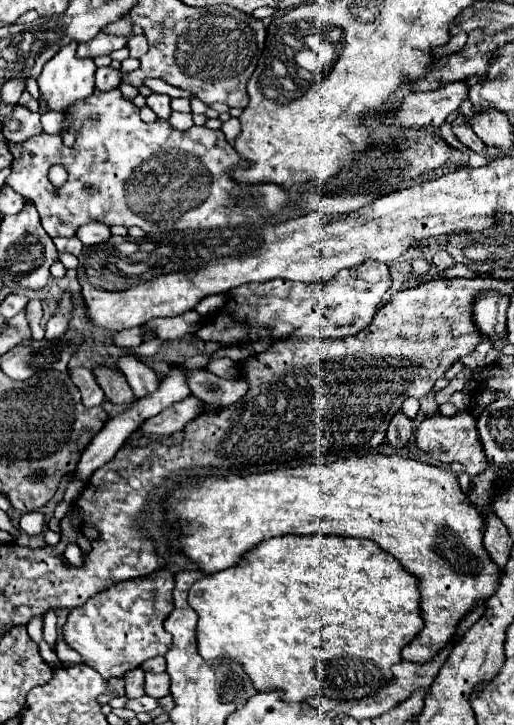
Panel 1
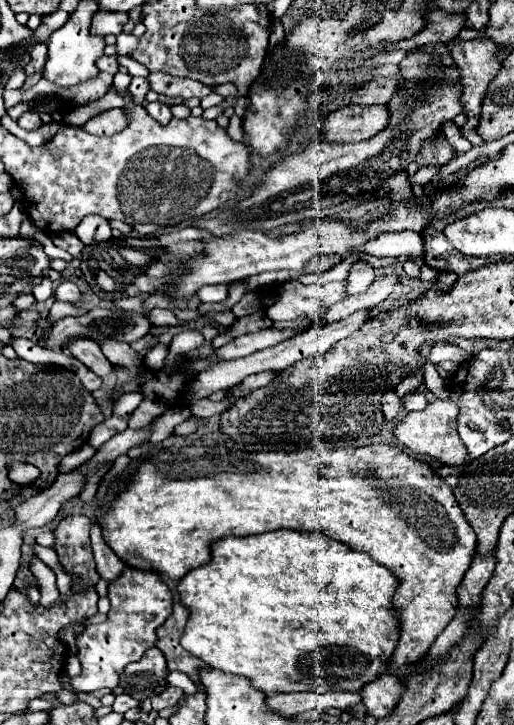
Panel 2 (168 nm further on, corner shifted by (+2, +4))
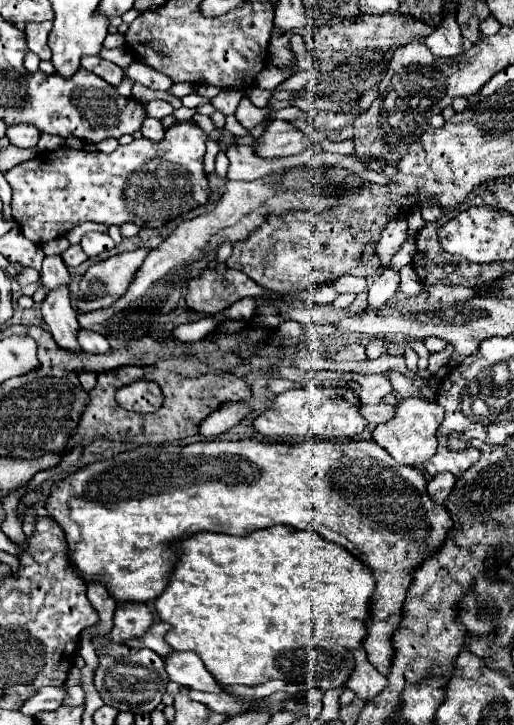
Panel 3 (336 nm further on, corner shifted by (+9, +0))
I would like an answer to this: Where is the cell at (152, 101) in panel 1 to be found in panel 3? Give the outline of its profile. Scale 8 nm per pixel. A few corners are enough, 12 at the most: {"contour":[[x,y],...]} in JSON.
{"contour":[[146,118],[142,136],[160,142],[164,140],[164,128],[160,120]]}

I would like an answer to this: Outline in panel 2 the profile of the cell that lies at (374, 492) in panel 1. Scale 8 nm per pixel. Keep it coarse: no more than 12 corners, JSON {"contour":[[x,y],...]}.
{"contour":[[391,444],[141,462],[99,524],[181,580],[323,532],[401,580],[389,666],[451,622],[477,536]]}

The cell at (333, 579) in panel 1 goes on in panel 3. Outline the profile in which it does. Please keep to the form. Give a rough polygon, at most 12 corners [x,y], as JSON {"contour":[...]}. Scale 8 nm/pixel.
{"contour":[[284,524],[176,542],[154,600],[220,684],[332,690],[372,572]]}

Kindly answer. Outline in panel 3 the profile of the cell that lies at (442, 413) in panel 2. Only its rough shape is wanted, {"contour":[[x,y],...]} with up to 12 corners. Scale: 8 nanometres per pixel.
{"contour":[[402,398],[372,430],[396,462],[420,466],[436,452],[444,410]]}

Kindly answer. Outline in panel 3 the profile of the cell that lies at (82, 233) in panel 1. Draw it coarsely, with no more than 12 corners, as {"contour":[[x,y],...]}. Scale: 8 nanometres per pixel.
{"contour":[[88,232],[80,246],[88,256],[114,248],[114,240],[102,232]]}

